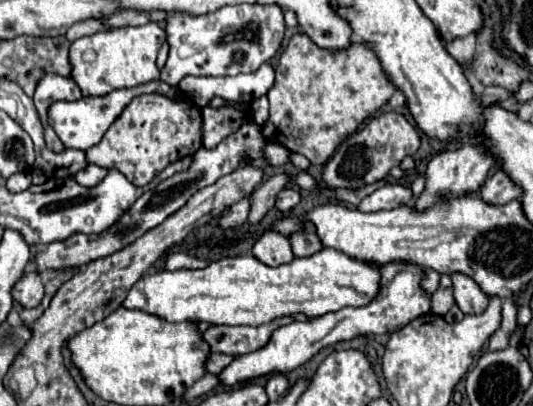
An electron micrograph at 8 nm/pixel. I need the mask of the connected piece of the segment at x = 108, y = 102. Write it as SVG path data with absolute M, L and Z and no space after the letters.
M150 81L146 85L138 85L132 89L116 89L108 95L102 97L82 97L78 101L72 103L54 103L48 111L48 121L54 127L54 131L58 133L60 141L64 143L64 147L72 147L72 149L90 149L96 143L102 141L104 133L108 131L108 127L118 119L118 115L124 111L124 107L142 93L162 93L162 95L180 95L180 91L176 87L168 87L164 81Z

